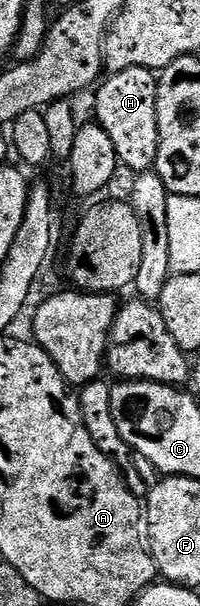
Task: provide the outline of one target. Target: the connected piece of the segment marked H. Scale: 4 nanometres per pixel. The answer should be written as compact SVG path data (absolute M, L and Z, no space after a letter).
M125 68L110 75L106 80L107 83L104 81L95 90L97 104L94 121L101 128L105 128L105 132L109 132L109 140L113 140L113 148L124 167L128 166L129 169L135 170L134 172L150 171L157 160L159 147L157 124L159 80L156 71Z

